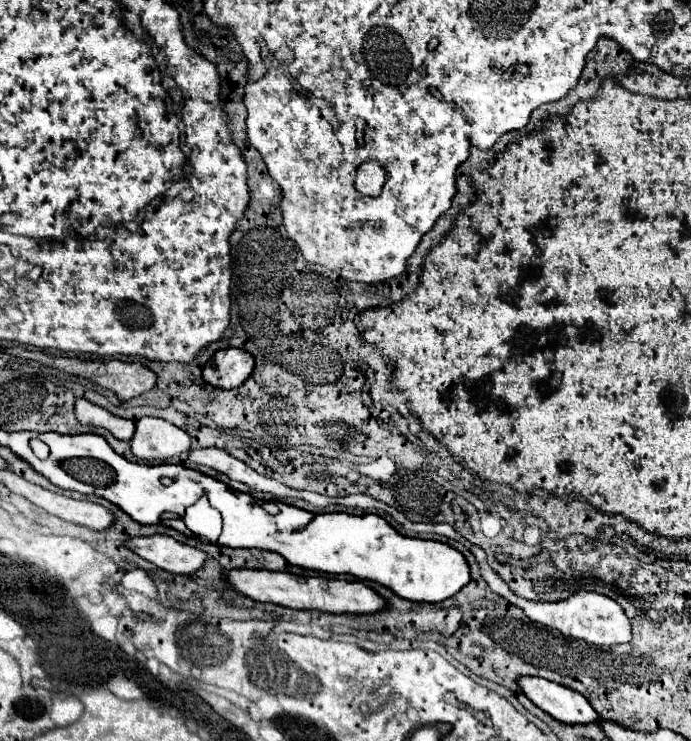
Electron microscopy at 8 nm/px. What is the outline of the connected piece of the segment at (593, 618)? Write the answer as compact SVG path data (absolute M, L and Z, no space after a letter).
M474 545L472 547L472 553L476 553L476 561L480 563L480 573L482 573L482 579L490 585L490 589L502 597L506 597L512 605L518 605L528 619L536 621L536 623L542 623L546 627L554 627L558 629L562 635L566 637L574 637L574 639L582 639L590 645L596 645L596 647L610 647L610 645L618 645L618 643L628 643L632 639L632 625L630 625L630 619L624 615L622 607L606 597L606 595L600 595L600 593L594 593L594 591L578 591L574 595L570 595L568 599L564 601L558 601L558 603L536 603L536 601L528 601L528 599L522 599L518 595L514 595L508 587L508 583L496 573L492 571L492 567L488 565L488 557L484 553L482 547Z

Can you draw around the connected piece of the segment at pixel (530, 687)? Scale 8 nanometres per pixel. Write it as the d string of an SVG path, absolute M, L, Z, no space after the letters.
M522 677L518 679L518 685L534 705L560 723L588 725L600 721L600 715L594 711L588 699L570 687L550 683L540 677Z

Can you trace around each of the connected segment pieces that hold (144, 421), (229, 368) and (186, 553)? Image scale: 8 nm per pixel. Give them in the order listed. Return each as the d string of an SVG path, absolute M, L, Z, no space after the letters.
M142 417L132 437L132 453L140 461L166 461L190 451L190 435L158 417Z
M222 349L202 367L204 379L220 389L240 387L254 369L254 357L244 349Z
M152 535L152 537L136 537L128 541L128 547L138 553L142 559L154 563L156 567L168 573L190 575L204 567L208 553L184 545L168 535Z

